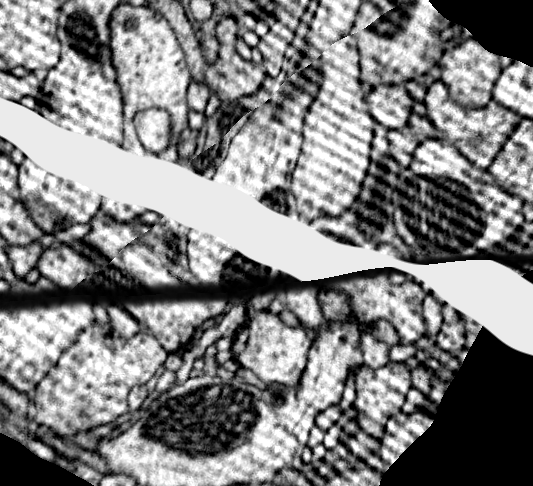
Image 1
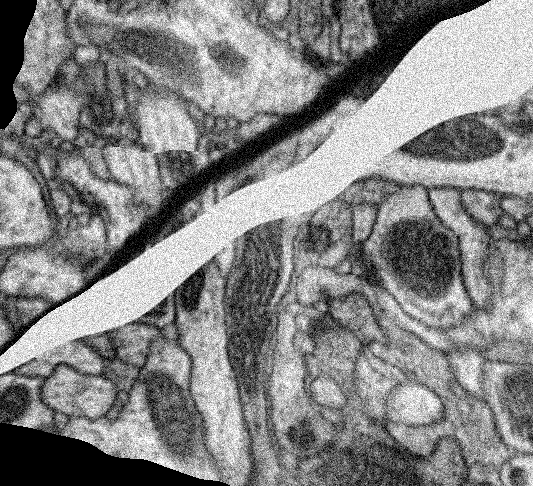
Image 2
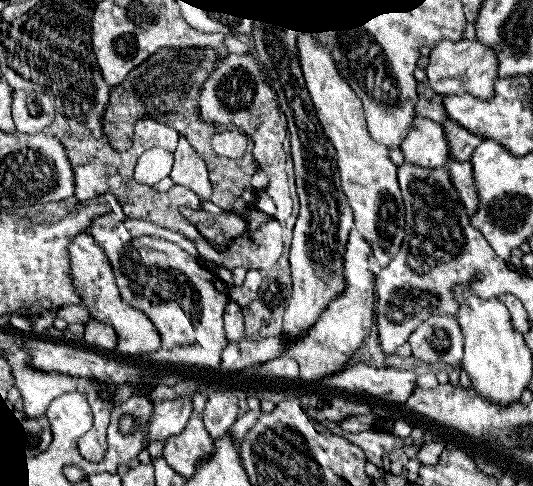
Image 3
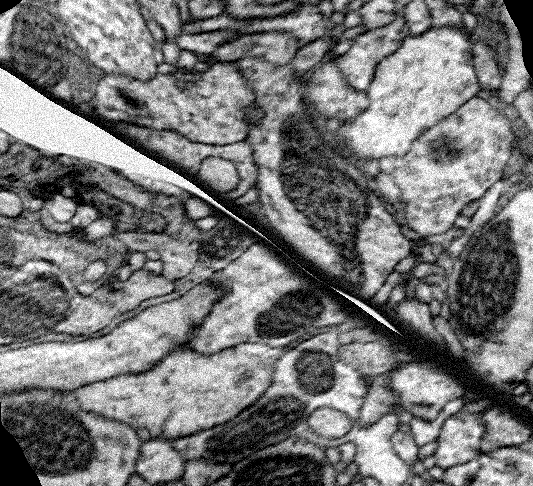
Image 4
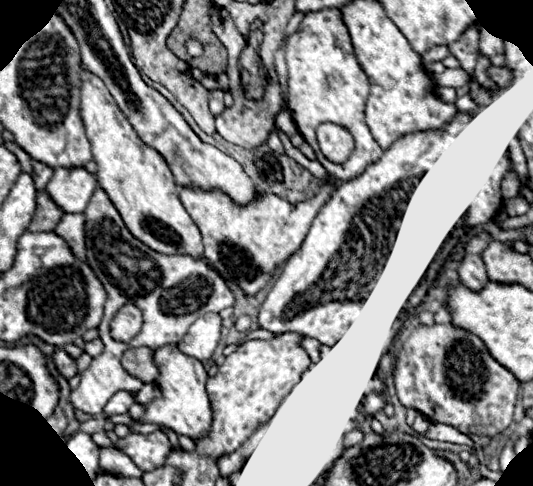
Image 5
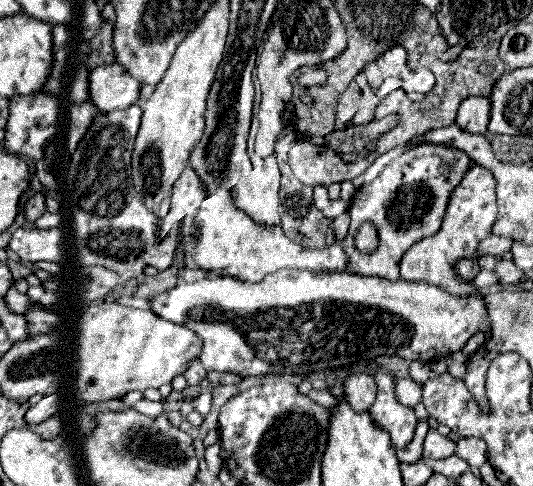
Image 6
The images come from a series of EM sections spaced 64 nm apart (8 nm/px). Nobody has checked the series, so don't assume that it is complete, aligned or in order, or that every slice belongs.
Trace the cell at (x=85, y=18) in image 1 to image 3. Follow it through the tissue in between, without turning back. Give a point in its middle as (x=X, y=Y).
(x=90, y=275)

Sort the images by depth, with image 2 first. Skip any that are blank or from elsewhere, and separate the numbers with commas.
2, 3, 6, 5, 4, 1

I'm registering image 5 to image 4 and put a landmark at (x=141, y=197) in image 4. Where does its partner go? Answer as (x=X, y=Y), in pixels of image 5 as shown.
(x=275, y=62)

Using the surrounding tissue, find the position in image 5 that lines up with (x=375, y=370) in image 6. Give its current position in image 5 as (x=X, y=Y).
(x=469, y=257)

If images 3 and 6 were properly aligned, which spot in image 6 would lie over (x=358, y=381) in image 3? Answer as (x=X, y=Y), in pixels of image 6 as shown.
(x=202, y=297)

